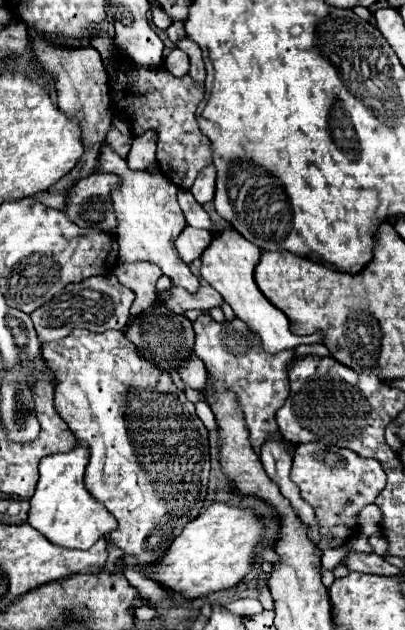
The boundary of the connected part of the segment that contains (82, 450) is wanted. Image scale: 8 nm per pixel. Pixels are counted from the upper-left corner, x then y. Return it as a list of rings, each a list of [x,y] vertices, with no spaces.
[[[76,440],[70,452],[60,452],[52,456],[44,456],[38,466],[38,486],[34,496],[30,498],[30,514],[28,524],[42,532],[50,542],[64,548],[80,548],[88,550],[96,544],[98,538],[106,536],[116,528],[116,520],[102,504],[98,504],[90,492],[84,488],[84,468],[90,458],[88,444]]]

